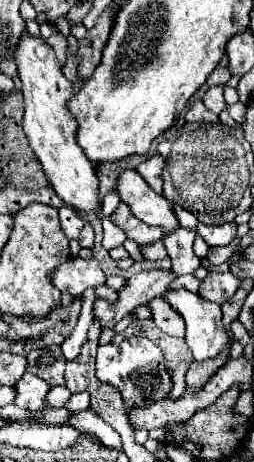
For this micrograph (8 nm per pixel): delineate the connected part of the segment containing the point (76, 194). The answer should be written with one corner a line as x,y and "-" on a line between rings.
28,33
22,37
16,49
16,65
24,95
24,133
32,151
40,159
50,185
64,203
72,205
80,213
98,211
96,169
76,141
78,123
68,109
68,101
76,93
74,85
64,77
52,47
40,37
32,37

